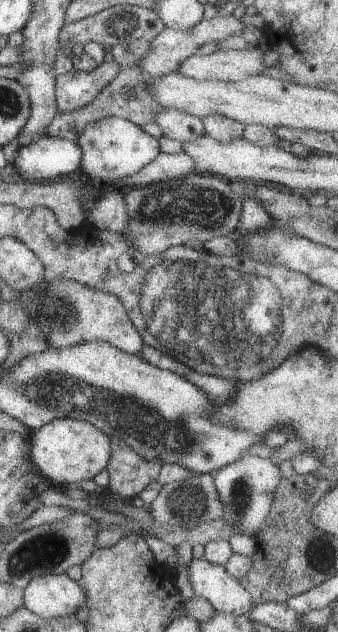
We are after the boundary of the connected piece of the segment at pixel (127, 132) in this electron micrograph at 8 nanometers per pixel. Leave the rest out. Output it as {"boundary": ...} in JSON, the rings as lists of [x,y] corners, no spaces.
{"boundary":[[[118,116],[92,122],[86,126],[76,143],[82,150],[79,175],[103,185],[119,182],[121,177],[136,174],[140,168],[147,166],[158,157],[161,153],[158,139],[150,136],[134,122]]]}

